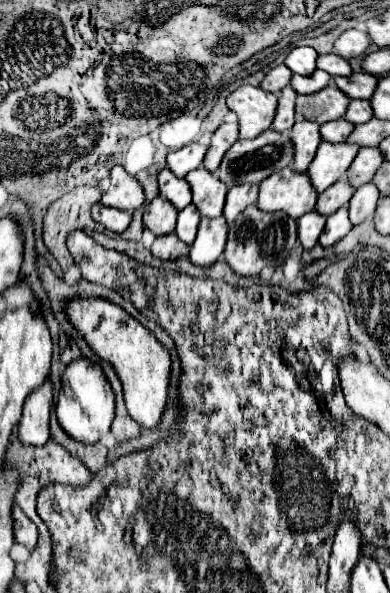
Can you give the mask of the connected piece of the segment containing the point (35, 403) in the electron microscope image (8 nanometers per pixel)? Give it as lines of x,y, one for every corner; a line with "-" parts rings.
51,382
29,394
19,422
19,442
27,446
43,446
49,440
49,410
53,406

